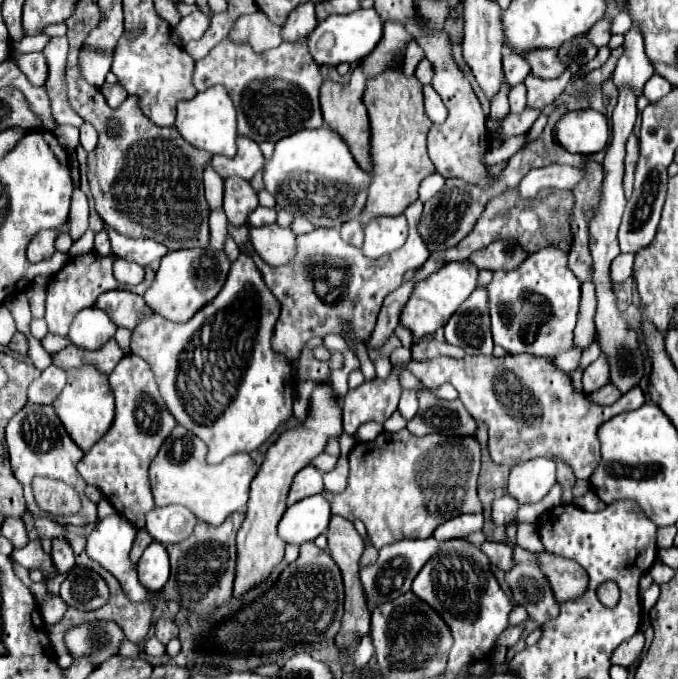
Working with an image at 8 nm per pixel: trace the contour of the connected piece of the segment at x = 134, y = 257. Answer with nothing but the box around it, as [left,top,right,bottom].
[103,223,167,267]

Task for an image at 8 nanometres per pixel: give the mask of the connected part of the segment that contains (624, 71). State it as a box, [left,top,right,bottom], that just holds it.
[613,21,655,95]

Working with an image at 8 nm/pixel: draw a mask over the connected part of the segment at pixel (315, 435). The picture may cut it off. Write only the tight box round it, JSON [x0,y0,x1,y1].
[235,381,341,595]

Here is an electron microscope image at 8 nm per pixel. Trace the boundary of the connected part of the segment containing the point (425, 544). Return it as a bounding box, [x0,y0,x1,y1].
[359,537,437,609]

